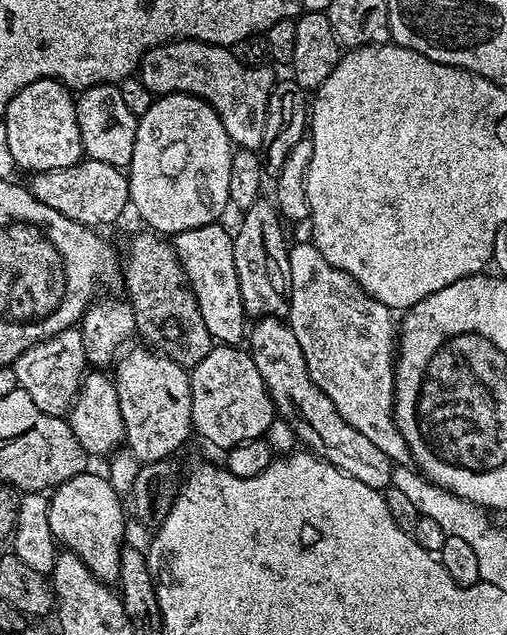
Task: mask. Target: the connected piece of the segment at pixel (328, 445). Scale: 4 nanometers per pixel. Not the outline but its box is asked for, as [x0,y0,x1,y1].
[246,317,394,491]

